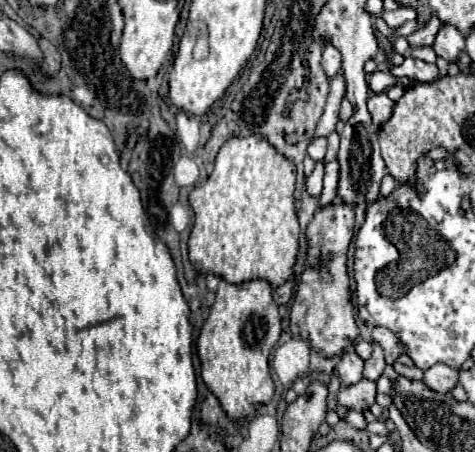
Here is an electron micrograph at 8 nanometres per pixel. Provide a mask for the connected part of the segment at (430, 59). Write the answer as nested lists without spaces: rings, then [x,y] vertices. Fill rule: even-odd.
[[[431,47],[411,49],[409,55],[411,55],[411,57],[419,57],[419,59],[423,59],[423,61],[427,61],[427,63],[435,63],[435,61],[437,61],[437,55],[435,55],[435,51],[433,51]]]

